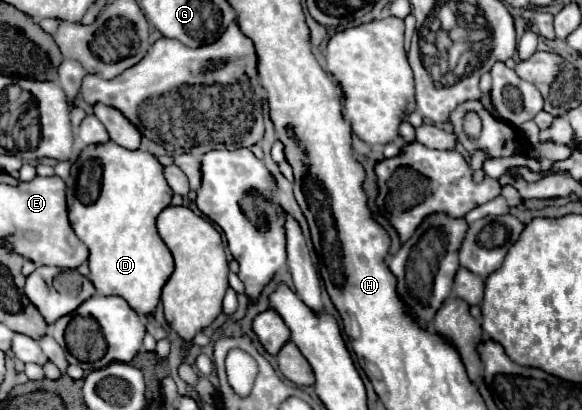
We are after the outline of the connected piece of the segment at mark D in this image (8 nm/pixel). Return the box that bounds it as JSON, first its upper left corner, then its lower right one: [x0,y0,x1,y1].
[66,140,174,316]

